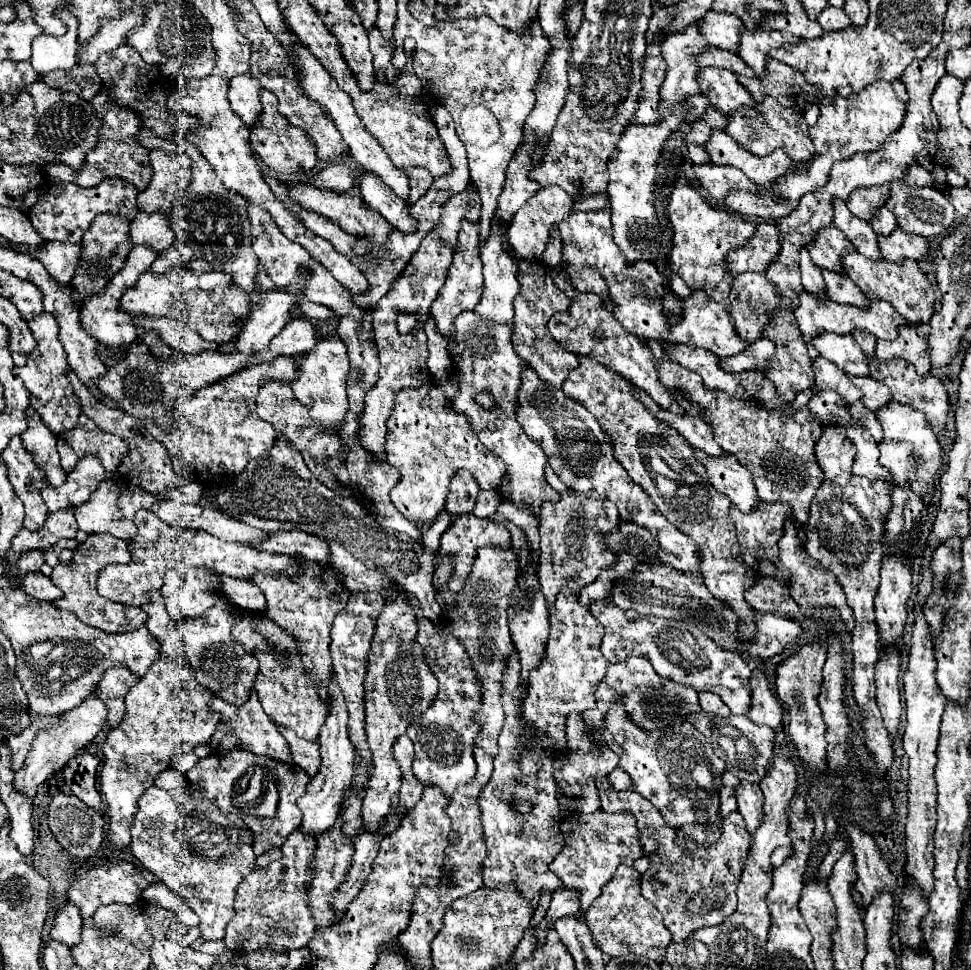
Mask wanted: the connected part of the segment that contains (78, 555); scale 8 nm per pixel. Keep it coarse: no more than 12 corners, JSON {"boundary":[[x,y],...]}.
{"boundary":[[91,534],[51,580],[59,610],[105,632],[137,630],[147,614],[99,596],[97,574],[129,562],[125,540]]}

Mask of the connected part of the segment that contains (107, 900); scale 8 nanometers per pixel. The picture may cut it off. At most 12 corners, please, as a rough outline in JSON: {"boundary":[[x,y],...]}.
{"boundary":[[137,864],[89,868],[69,888],[81,918],[111,902],[135,904],[151,884]]}

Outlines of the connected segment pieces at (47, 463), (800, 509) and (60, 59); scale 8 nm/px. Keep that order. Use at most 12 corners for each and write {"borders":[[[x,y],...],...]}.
{"borders":[[[35,410],[21,434],[35,454],[47,482],[59,486],[67,472],[61,468],[57,438]],[[655,360],[659,382],[695,406],[715,442],[751,472],[761,500],[799,522],[823,482],[823,426],[707,388]],[[67,8],[55,16],[63,36],[39,36],[31,64],[43,76],[75,66],[77,18]]]}

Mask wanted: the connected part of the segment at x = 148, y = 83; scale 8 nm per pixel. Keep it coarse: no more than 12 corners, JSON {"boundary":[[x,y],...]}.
{"boundary":[[135,48],[95,66],[115,102],[161,137],[197,128],[167,110],[167,78]]}

